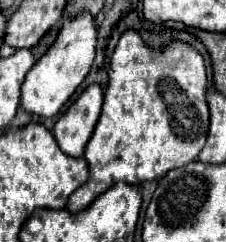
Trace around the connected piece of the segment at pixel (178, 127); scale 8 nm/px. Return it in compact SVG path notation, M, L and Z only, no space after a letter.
M126 30L114 48L108 76L102 114L84 150L84 158L90 164L90 178L68 198L66 208L70 212L84 210L96 196L106 192L118 180L142 184L146 180L162 178L172 168L180 168L196 160L208 138L210 112L206 104L206 66L200 52L190 44L174 40L164 48L154 50L142 40L138 30Z

